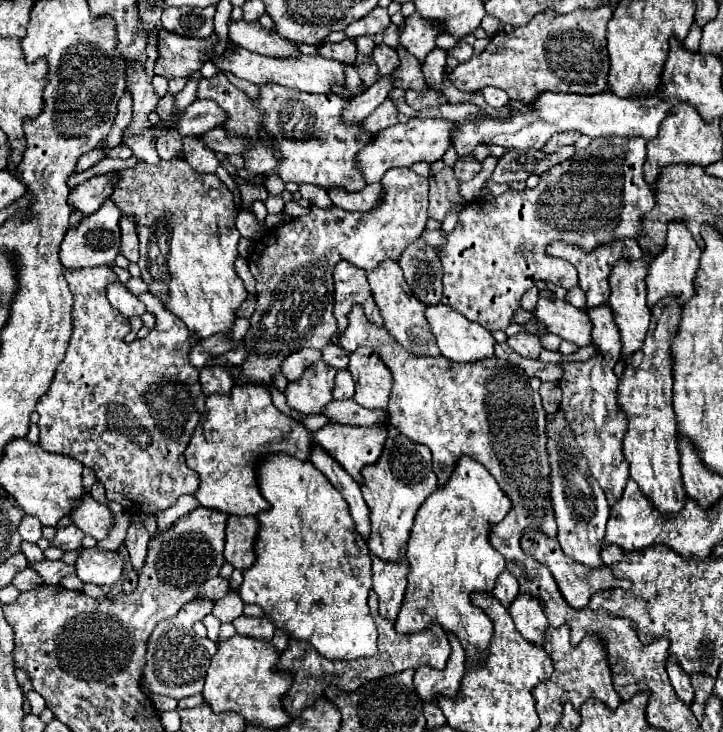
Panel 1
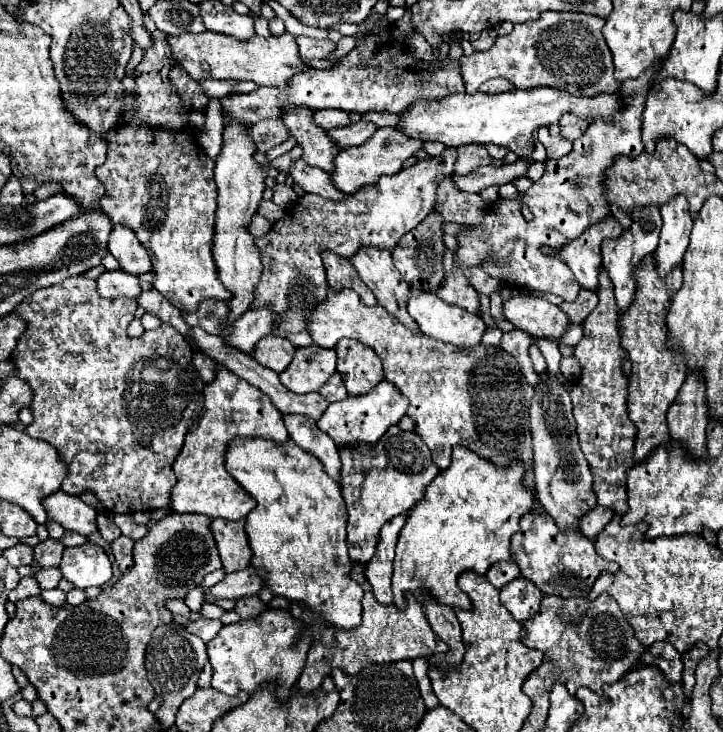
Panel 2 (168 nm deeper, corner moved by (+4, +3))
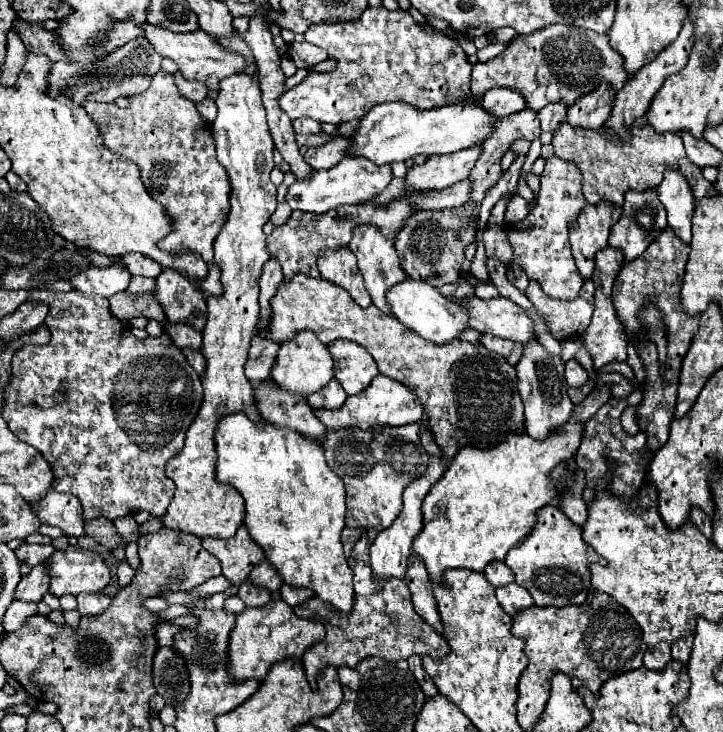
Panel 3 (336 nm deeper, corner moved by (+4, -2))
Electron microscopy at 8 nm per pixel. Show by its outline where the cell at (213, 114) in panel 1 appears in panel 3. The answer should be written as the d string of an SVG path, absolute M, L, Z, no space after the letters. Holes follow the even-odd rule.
M368 6L360 18L352 22L334 22L334 24L312 24L306 34L306 42L312 42L320 48L326 48L328 58L334 60L334 70L316 72L310 70L308 76L296 88L288 90L280 98L282 110L292 118L314 118L318 122L340 124L348 120L360 120L372 106L382 102L408 102L418 110L428 110L442 104L458 104L464 94L470 92L470 72L472 64L468 62L468 54L462 46L448 38L442 32L424 32L424 28L406 12L396 10L390 12L384 6L372 8Z

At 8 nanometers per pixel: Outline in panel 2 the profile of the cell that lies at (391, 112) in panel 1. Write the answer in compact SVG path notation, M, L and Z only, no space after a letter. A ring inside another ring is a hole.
M358 121L358 123L352 123L348 127L342 127L342 129L332 129L328 133L336 141L336 145L340 143L342 149L348 149L348 147L360 145L366 139L370 139L376 129L378 127L374 123L370 123L370 121Z

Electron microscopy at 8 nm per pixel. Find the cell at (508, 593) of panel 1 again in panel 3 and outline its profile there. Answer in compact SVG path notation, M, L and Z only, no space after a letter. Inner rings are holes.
M490 562L486 568L484 568L484 576L486 580L498 588L498 586L506 586L510 582L514 582L512 578L512 570L508 570L508 566L504 562Z

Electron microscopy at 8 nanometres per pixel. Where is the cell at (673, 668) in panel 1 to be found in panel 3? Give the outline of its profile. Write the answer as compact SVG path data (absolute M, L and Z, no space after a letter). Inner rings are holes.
M664 640L658 642L656 646L648 648L646 654L644 654L644 666L646 666L648 670L660 670L660 668L664 668L670 660L672 660L672 656L670 656L670 644L664 642Z

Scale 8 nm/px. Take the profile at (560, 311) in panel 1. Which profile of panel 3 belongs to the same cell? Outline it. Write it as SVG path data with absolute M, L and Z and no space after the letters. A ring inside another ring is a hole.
M470 294L470 298L466 296L458 304L468 312L470 328L478 332L488 332L514 342L526 342L528 338L534 338L532 320L508 298L480 300L476 294Z

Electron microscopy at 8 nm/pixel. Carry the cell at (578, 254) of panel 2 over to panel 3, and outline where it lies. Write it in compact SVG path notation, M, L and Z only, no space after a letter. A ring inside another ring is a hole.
M608 202L586 204L578 214L576 222L570 226L572 256L584 280L592 276L596 252L608 246L608 234L616 220L614 206L616 204L608 204Z

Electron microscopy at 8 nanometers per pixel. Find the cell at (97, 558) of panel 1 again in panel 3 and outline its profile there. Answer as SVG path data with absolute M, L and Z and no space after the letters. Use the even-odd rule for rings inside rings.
M76 546L56 550L44 564L50 570L48 592L56 598L64 594L78 596L82 592L100 592L110 582L110 570L102 556Z

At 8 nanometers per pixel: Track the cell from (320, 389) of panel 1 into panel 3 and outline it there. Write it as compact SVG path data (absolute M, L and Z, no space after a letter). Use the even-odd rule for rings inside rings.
M302 330L296 334L296 338L280 342L280 350L276 354L276 362L272 366L270 376L286 390L300 394L302 398L306 398L308 394L312 394L314 390L320 390L322 386L326 386L328 380L334 378L332 372L332 358L328 354L328 348L316 338L316 334L312 334L310 330Z

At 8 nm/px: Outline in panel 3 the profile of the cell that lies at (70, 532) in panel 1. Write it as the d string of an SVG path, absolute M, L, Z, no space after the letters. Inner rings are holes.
M40 566L32 568L28 576L20 580L14 592L14 600L24 600L24 602L40 602L42 596L48 592L48 574L40 570Z

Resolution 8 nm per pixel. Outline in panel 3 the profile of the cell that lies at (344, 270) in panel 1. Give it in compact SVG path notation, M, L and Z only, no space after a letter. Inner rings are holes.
M338 248L338 250L322 250L318 256L318 270L324 280L330 280L344 290L350 292L352 300L360 308L368 308L372 304L370 294L364 288L362 274L356 266L356 258L352 250Z

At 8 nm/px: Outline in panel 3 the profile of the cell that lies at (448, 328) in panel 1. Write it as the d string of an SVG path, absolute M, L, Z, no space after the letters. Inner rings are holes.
M406 278L404 282L392 286L386 292L386 302L392 310L392 314L412 332L422 336L428 342L434 344L448 344L450 340L456 340L462 330L468 328L468 314L464 308L454 304L452 300L444 298L436 288L422 280Z

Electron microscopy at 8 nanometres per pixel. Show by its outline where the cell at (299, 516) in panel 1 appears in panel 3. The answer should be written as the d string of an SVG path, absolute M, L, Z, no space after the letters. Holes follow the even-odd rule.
M244 412L222 416L214 432L214 442L218 452L216 478L218 482L234 486L242 494L246 502L244 526L252 540L264 550L266 560L280 572L284 584L310 588L318 598L348 614L354 604L354 588L352 570L340 542L346 514L346 492L342 480L328 468L322 444L316 438L308 438L286 426L276 426L266 420L254 422Z

